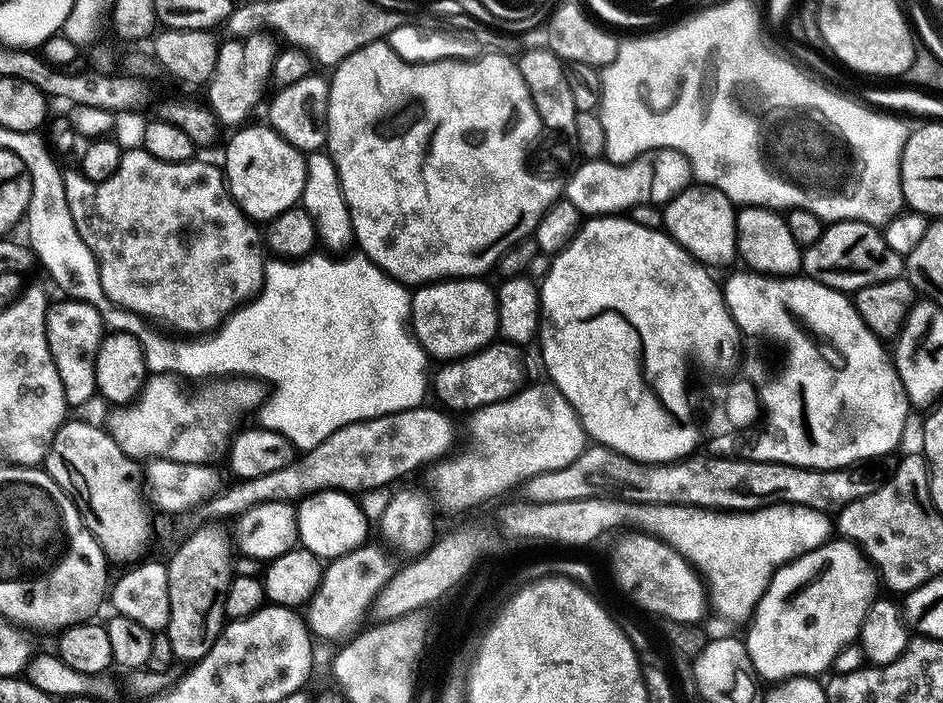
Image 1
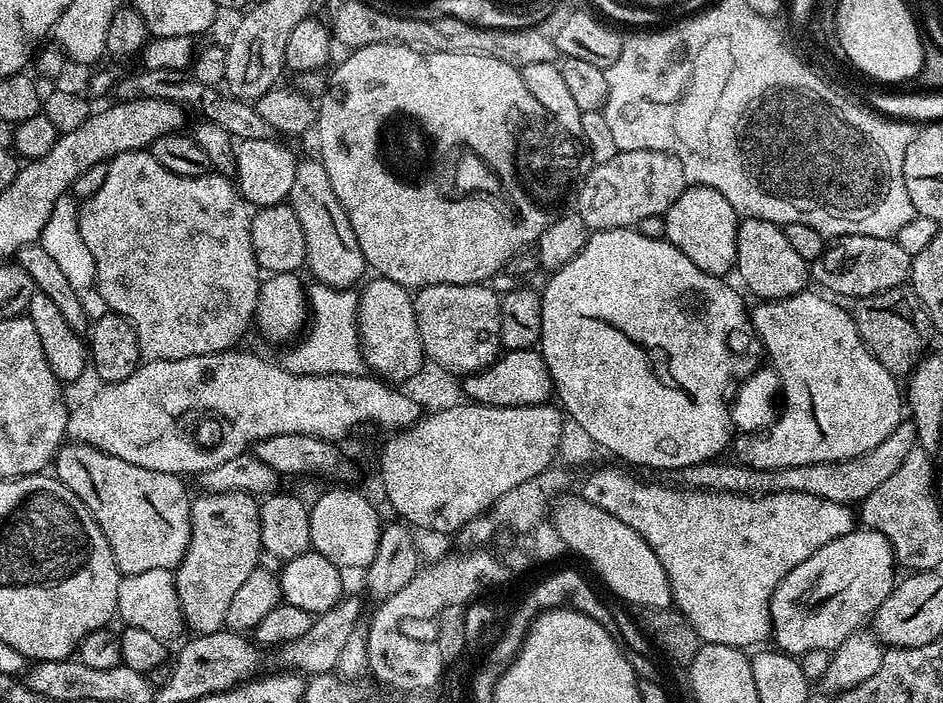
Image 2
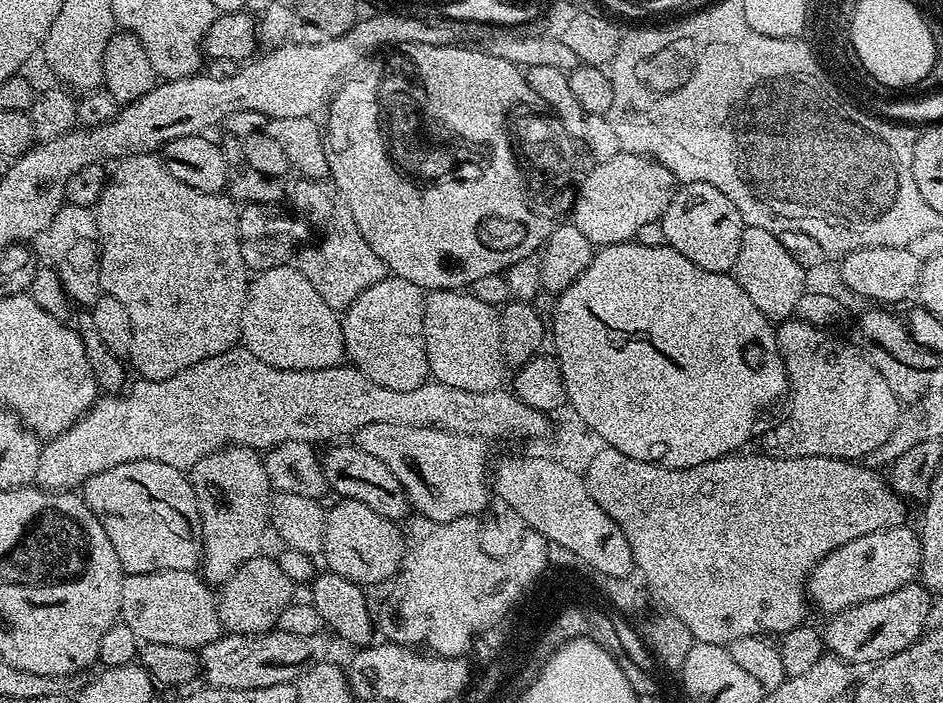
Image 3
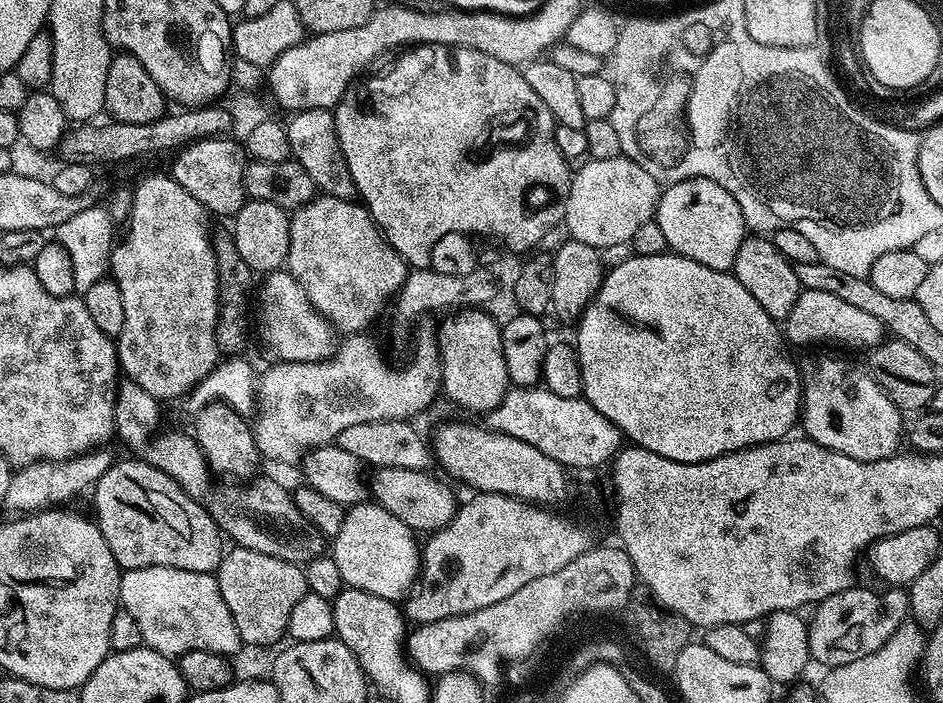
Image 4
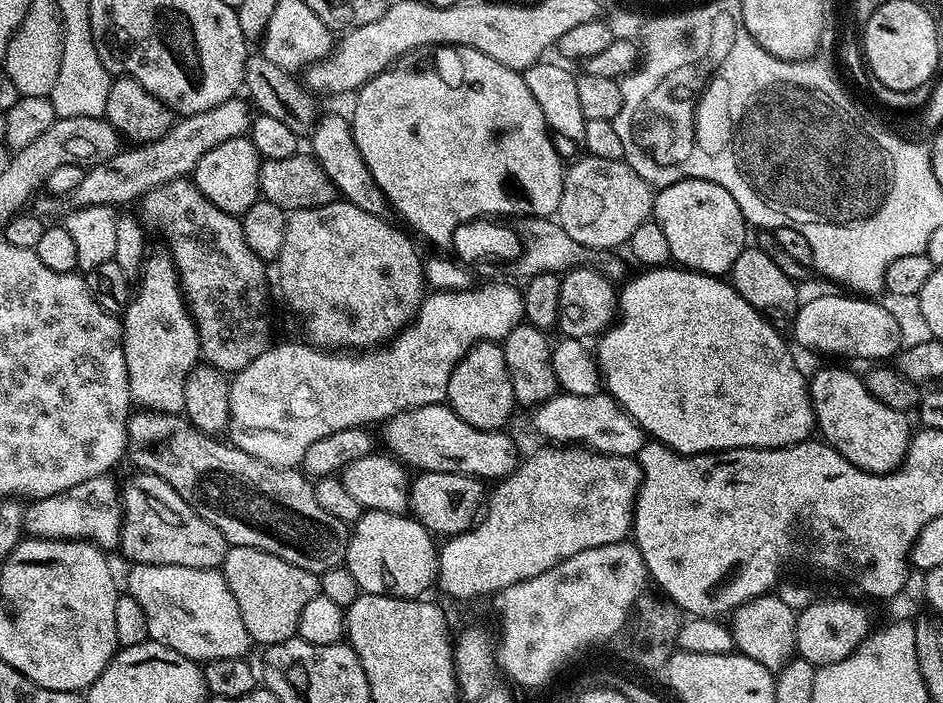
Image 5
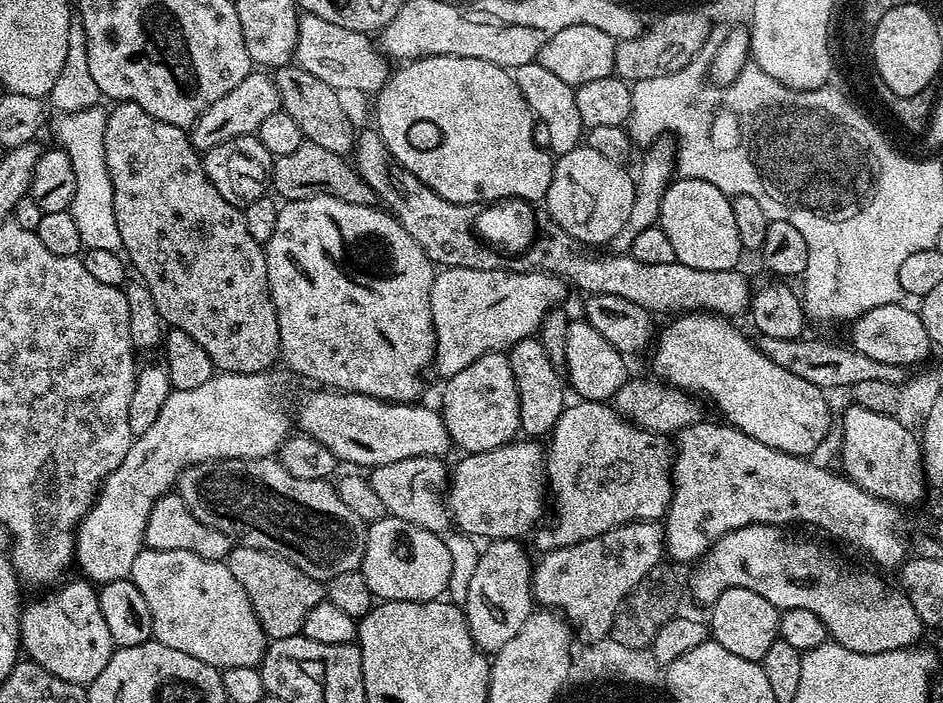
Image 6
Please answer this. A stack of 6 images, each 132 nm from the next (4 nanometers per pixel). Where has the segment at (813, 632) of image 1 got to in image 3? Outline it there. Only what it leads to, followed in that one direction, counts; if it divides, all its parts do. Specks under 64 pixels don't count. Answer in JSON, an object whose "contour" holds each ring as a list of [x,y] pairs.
{"contour":[[[908,526],[883,528],[838,546],[808,577],[807,595],[827,614],[835,614],[913,583],[920,571],[920,537]]]}

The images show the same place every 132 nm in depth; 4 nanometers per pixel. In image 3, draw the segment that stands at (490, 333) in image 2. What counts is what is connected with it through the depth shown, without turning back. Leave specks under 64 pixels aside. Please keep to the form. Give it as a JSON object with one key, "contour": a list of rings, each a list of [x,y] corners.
{"contour":[[[432,290],[425,295],[424,342],[425,356],[428,359],[428,371],[435,383],[454,386],[454,390],[470,390],[471,392],[489,392],[490,390],[501,387],[505,383],[504,371],[506,371],[506,365],[504,363],[504,355],[502,354],[502,346],[500,345],[500,313],[495,307],[472,297],[468,290]]]}

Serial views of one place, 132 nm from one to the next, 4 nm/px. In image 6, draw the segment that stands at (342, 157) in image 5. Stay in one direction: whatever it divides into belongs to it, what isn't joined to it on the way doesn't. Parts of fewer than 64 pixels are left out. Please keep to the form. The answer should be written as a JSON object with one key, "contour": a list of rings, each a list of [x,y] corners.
{"contour":[[[375,127],[360,128],[356,134],[354,149],[354,167],[356,172],[374,190],[377,199],[399,221],[400,225],[432,260],[441,267],[468,269],[492,269],[497,267],[492,253],[483,245],[478,246],[470,225],[475,223],[475,211],[471,205],[447,202],[441,195],[435,194],[414,174],[410,174],[403,166],[396,163],[389,154],[388,148],[380,142],[380,134]]]}

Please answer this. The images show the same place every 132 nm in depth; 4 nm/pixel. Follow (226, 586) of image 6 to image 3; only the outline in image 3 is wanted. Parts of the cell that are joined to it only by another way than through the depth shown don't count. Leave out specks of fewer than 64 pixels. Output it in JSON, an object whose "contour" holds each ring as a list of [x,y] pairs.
{"contour":[[[195,571],[125,575],[119,619],[150,644],[199,650],[222,635],[217,597]]]}

